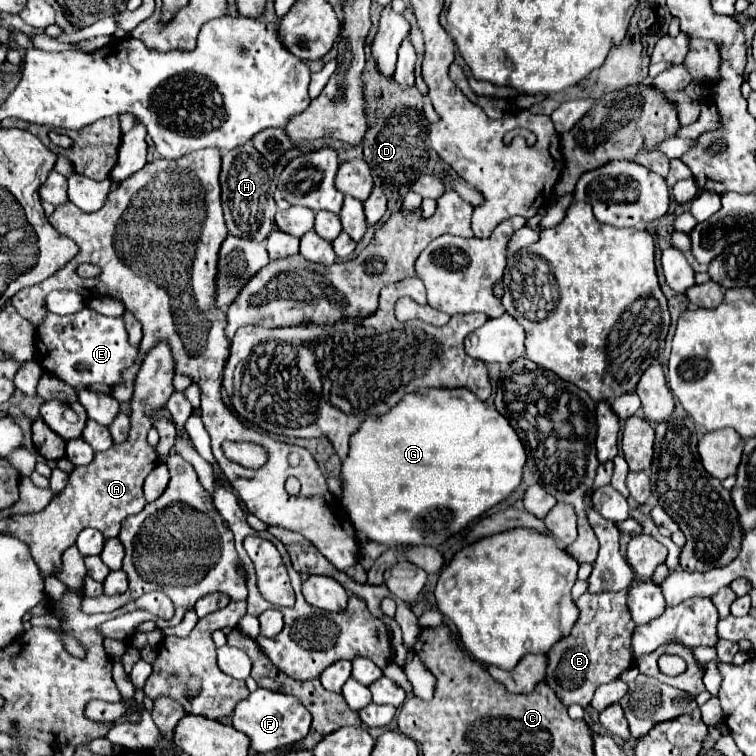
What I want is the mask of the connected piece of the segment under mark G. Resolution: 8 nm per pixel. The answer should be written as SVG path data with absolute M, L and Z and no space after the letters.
M437 388L415 390L413 394L405 394L405 398L401 398L401 402L397 406L393 406L393 410L389 410L389 414L381 414L381 418L369 418L369 422L363 422L359 426L359 430L353 434L353 438L349 440L349 454L341 460L341 474L339 474L341 506L347 512L349 520L353 522L355 530L361 532L365 536L365 540L369 540L369 542L379 542L379 544L385 544L395 550L403 550L409 546L439 548L445 540L449 540L451 536L465 530L471 520L485 514L489 508L499 504L503 498L507 498L519 486L525 460L527 460L525 450L521 446L521 440L517 438L517 432L511 428L511 424L497 410L487 408L485 402L481 402L471 390L461 390L461 388L457 388L457 390L437 390Z

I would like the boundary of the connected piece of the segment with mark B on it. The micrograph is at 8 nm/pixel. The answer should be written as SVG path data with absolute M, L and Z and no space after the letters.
M629 588L619 592L585 592L577 598L577 608L581 612L571 636L559 640L547 654L549 666L547 666L547 684L557 692L563 704L581 704L583 708L589 706L593 692L605 684L615 680L625 668L633 666L633 656L629 650L631 634L635 628L635 622L631 620L629 608L627 608L627 594Z

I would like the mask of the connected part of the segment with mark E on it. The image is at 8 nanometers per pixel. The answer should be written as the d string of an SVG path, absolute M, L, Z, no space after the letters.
M91 308L71 316L47 314L35 334L35 348L43 370L55 372L55 376L71 386L117 386L123 382L123 370L133 366L139 354L139 346L129 342L123 318L109 318Z

